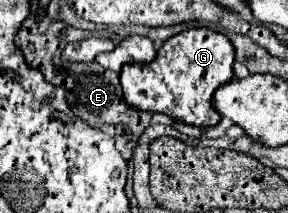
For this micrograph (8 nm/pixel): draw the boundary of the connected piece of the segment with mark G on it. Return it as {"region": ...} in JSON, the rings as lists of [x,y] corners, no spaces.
{"region":[[[189,28],[165,40],[153,62],[147,62],[147,66],[123,66],[121,86],[125,100],[133,108],[161,112],[185,124],[215,126],[221,116],[213,108],[213,92],[233,78],[233,60],[233,46],[223,34],[211,28]]]}

